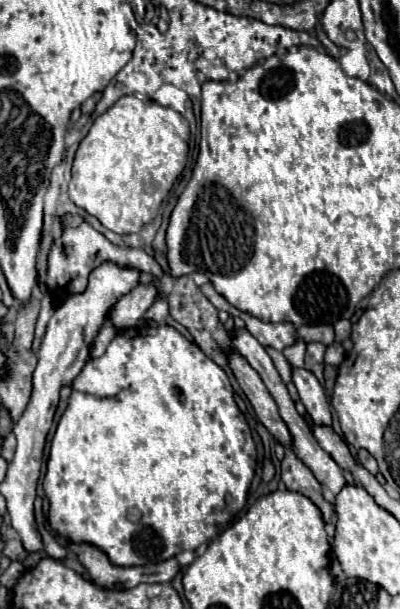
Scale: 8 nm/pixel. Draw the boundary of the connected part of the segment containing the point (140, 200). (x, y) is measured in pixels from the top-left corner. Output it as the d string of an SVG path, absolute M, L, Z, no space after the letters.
M135 95L117 99L113 107L93 121L89 133L79 143L73 161L73 179L69 183L69 199L77 207L95 215L101 225L113 233L139 233L143 225L155 219L161 201L167 197L175 179L185 169L189 153L187 139L189 123L181 113L149 99L137 99Z

